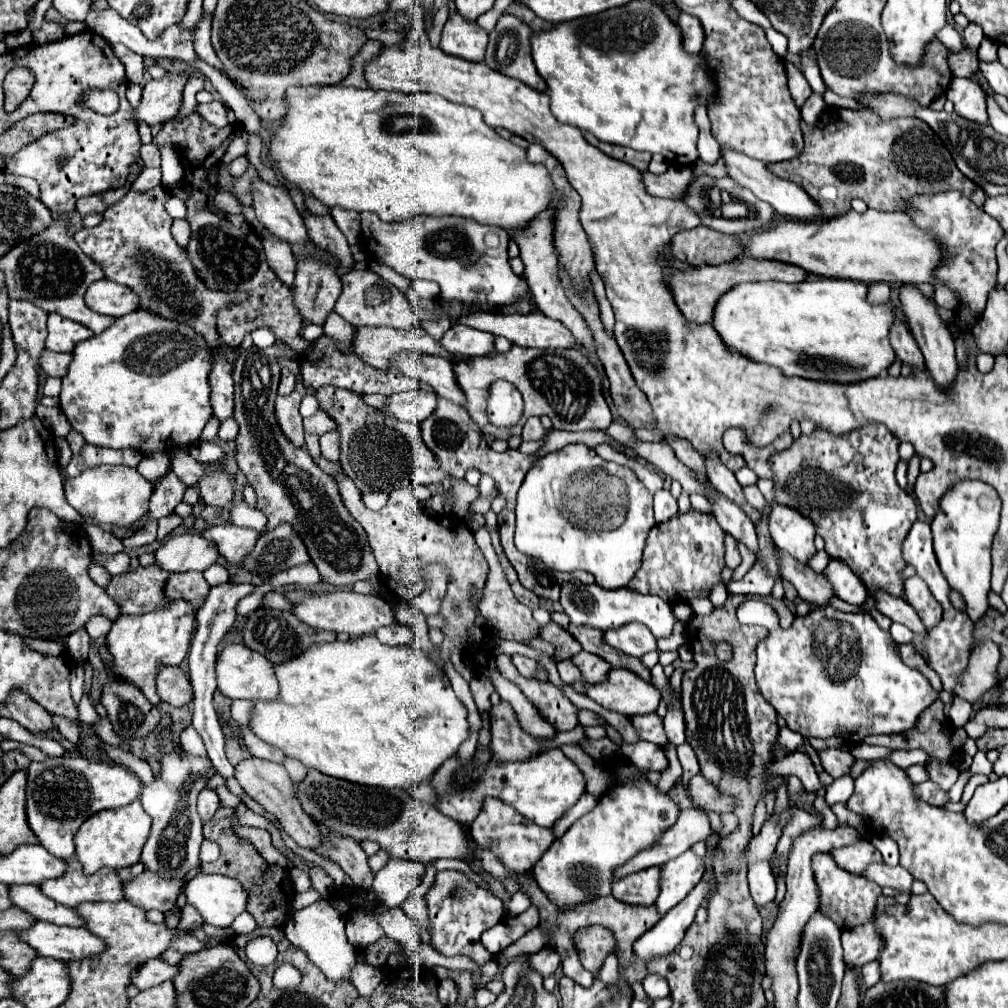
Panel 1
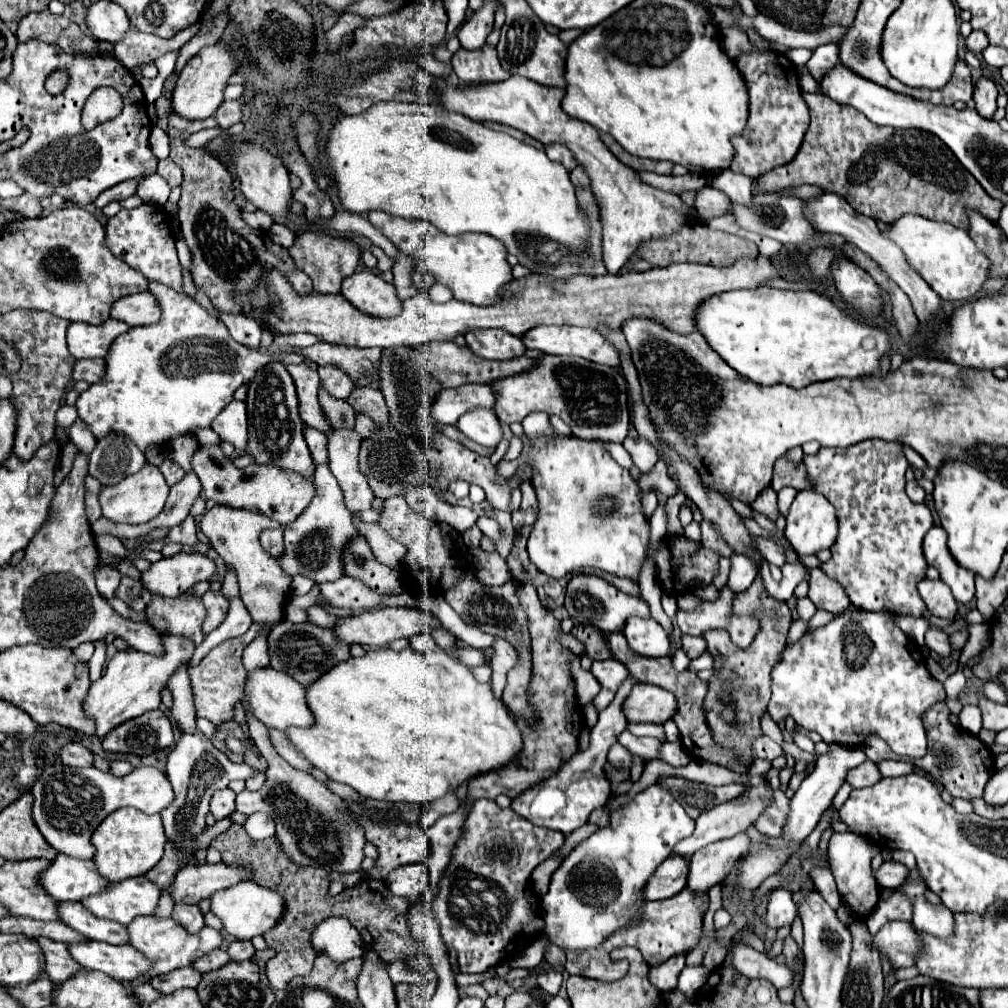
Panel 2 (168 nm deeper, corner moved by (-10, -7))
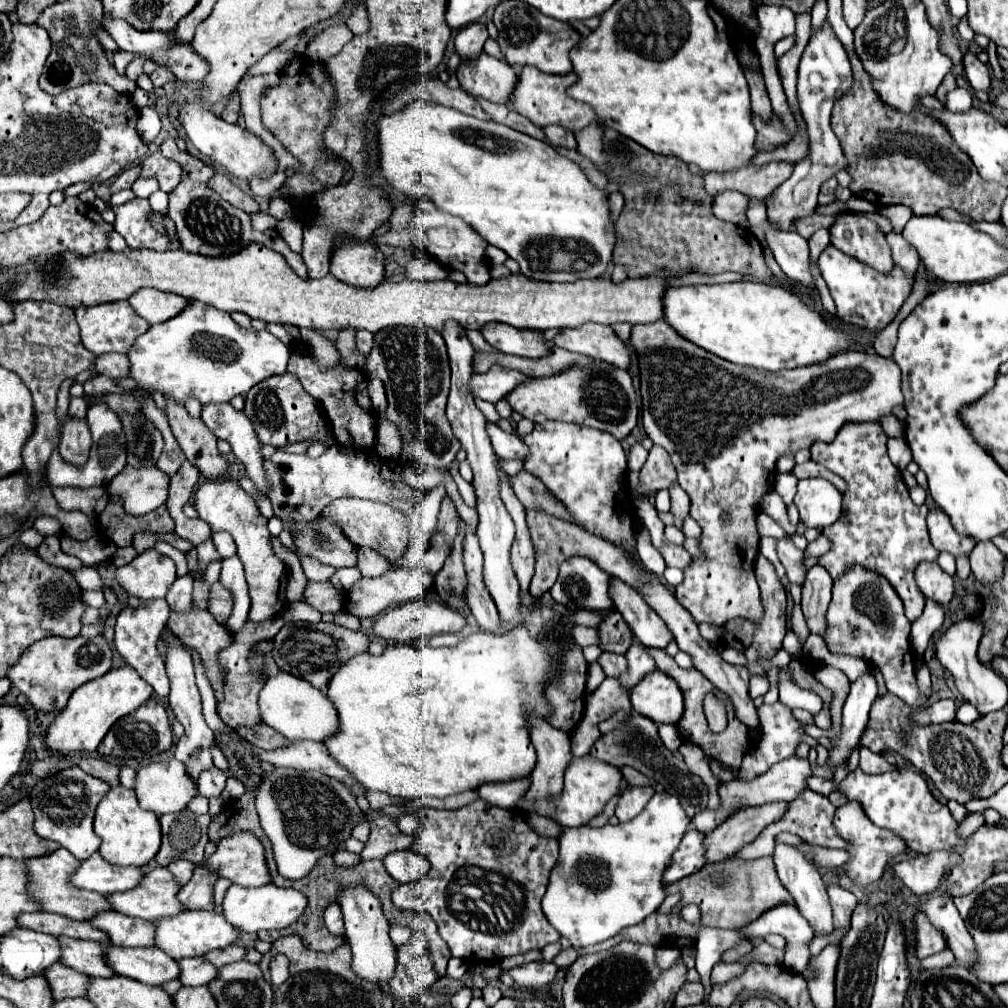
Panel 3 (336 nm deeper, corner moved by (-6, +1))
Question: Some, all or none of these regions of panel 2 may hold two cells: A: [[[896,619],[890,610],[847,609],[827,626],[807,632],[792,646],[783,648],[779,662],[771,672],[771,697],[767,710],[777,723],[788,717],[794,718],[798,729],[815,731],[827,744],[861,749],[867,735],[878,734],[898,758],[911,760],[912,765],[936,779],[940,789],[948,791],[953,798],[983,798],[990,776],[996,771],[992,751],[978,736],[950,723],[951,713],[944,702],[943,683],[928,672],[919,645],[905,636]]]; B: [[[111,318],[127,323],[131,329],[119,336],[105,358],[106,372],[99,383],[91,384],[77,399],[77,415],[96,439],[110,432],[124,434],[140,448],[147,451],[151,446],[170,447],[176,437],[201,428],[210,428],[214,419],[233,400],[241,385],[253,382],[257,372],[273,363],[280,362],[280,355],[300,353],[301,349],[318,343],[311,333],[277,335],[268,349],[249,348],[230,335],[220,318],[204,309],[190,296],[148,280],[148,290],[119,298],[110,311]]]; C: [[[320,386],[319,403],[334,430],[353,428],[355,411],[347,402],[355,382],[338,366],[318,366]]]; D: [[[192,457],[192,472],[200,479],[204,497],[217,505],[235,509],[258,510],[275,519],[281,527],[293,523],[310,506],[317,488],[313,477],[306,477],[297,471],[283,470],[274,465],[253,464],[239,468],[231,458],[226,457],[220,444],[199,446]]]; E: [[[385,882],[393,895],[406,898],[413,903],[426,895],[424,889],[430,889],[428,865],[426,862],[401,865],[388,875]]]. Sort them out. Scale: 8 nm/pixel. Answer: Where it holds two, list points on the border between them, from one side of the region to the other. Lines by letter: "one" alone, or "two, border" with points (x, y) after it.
A: two, border (943, 702), (934, 703), (920, 716), (926, 734), (926, 752), (920, 757), (910, 759)
B: two, border (147, 291), (149, 290), (155, 296), (161, 307), (160, 318), (151, 324), (131, 328)
C: two, border (321, 389), (325, 389), (335, 397), (345, 399)
D: one
E: one

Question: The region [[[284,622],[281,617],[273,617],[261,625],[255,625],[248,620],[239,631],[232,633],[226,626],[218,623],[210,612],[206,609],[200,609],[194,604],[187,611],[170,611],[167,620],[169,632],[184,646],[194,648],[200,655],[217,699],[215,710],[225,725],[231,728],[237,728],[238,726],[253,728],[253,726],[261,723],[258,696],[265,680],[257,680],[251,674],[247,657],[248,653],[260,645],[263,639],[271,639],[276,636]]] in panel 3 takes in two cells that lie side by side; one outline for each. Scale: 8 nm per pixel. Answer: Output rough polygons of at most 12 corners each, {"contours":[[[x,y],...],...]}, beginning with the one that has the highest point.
{"contours":[[[206,609],[171,610],[167,626],[194,648],[217,701],[223,674],[217,655],[232,632]],[[246,621],[217,655],[223,699],[215,710],[231,728],[261,723],[265,680],[251,674],[248,653],[284,625]]]}

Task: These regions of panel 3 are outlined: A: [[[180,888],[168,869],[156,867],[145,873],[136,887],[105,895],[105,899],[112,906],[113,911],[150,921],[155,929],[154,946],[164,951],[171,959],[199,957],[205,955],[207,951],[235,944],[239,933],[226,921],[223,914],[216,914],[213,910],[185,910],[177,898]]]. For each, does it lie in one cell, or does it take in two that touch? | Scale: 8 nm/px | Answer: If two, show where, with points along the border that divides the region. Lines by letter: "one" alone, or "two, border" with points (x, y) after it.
A: two, border (184, 910), (178, 914), (155, 918), (151, 922)

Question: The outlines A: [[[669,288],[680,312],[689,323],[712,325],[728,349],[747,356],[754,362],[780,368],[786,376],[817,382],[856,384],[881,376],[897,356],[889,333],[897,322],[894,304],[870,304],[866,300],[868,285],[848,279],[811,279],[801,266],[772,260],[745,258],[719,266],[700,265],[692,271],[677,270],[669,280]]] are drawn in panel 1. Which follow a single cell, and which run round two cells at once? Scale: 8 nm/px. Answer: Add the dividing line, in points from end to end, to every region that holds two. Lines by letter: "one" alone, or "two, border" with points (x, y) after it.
A: two, border (809, 278), (798, 282), (769, 279), (735, 285), (717, 300), (713, 309), (712, 324)

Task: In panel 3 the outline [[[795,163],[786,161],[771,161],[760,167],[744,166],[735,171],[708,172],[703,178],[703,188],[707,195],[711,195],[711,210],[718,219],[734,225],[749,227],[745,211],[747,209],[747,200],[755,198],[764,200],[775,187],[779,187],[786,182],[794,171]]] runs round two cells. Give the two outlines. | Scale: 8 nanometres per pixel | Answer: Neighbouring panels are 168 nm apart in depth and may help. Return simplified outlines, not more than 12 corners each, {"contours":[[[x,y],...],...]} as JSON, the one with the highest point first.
{"contours":[[[795,163],[708,172],[703,188],[714,198],[736,190],[764,200],[786,182]],[[736,190],[718,192],[711,210],[718,219],[749,227],[749,197]]]}

